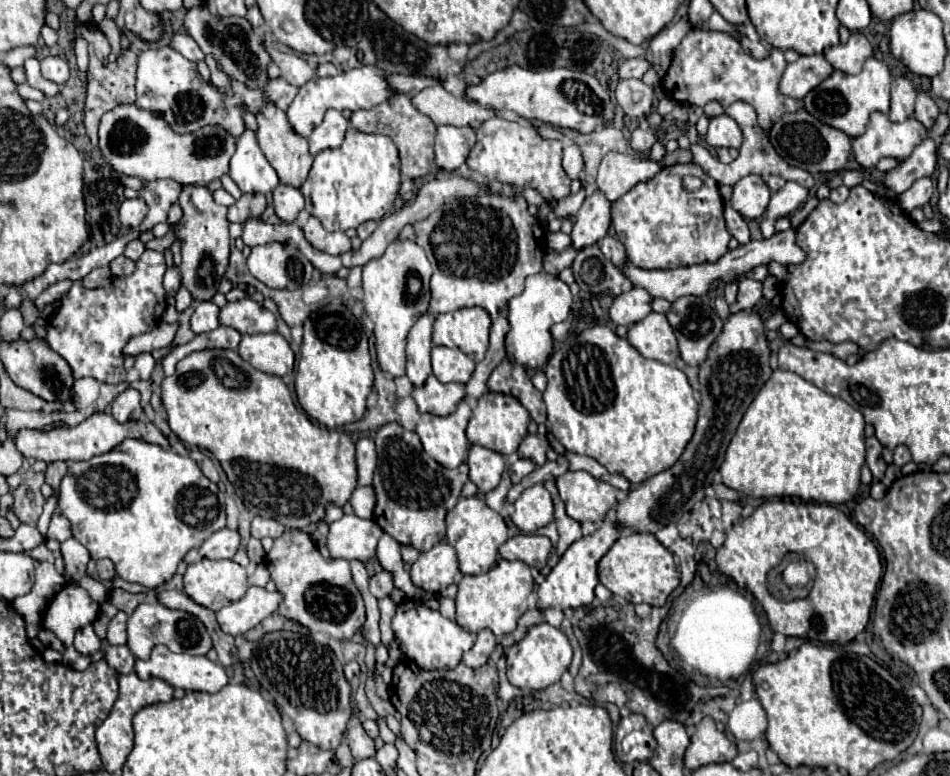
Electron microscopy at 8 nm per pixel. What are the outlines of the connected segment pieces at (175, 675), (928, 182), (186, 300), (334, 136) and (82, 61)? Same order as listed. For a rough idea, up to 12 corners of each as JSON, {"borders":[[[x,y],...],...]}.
{"borders":[[[156,645],[136,659],[140,679],[160,677],[186,691],[216,693],[228,683],[208,657]],[[930,177],[918,179],[900,195],[900,207],[910,213],[932,199]],[[184,287],[176,293],[176,311],[186,311],[192,295]],[[326,111],[320,127],[308,137],[310,153],[342,145],[348,119]],[[76,37],[74,53],[80,71],[88,67],[88,45]]]}

